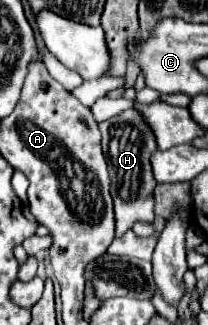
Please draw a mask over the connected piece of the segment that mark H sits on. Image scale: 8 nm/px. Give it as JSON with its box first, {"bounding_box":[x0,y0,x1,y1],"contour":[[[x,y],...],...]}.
{"bounding_box":[99,108,157,234],"contour":[[[135,108],[125,110],[105,122],[99,122],[99,130],[103,134],[103,156],[107,162],[107,172],[111,180],[111,198],[115,204],[115,234],[125,234],[135,220],[153,222],[155,200],[153,190],[157,186],[151,170],[151,154],[157,150],[157,142],[151,126],[145,122],[143,114]]]}

